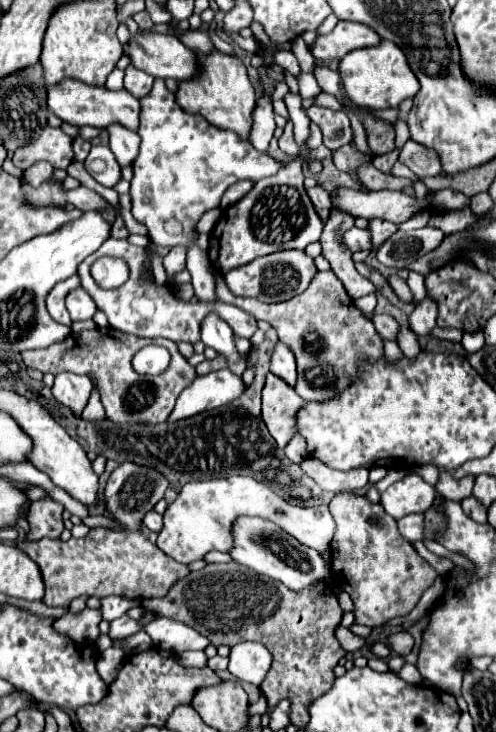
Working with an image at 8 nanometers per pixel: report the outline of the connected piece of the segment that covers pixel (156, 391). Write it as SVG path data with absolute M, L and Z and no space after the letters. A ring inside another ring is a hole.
M92 328L82 332L72 332L62 342L56 342L42 350L26 350L22 352L22 362L28 368L36 368L44 374L60 374L60 372L72 372L72 374L84 374L96 382L102 406L106 410L106 418L114 424L158 424L166 422L168 414L172 412L172 406L176 404L176 398L184 388L188 388L194 378L196 370L182 358L178 352L178 346L168 338L138 338L134 334L124 334L114 328ZM158 344L168 348L172 360L164 374L160 376L138 376L130 364L132 356L148 346Z

